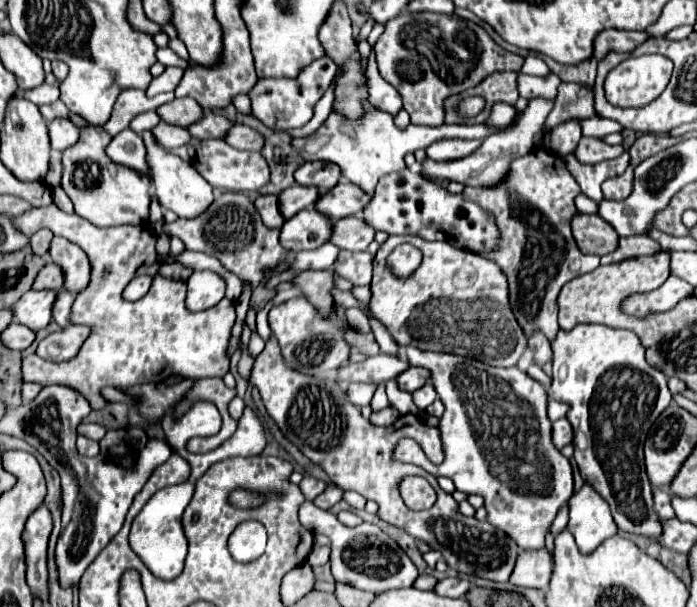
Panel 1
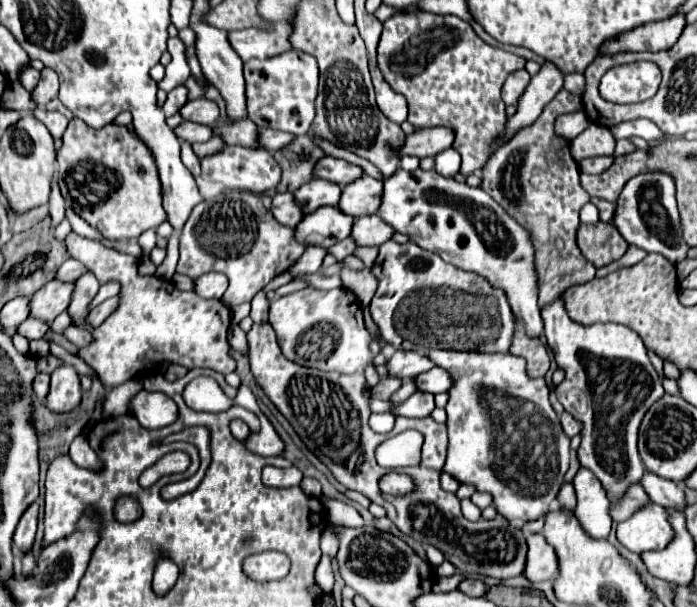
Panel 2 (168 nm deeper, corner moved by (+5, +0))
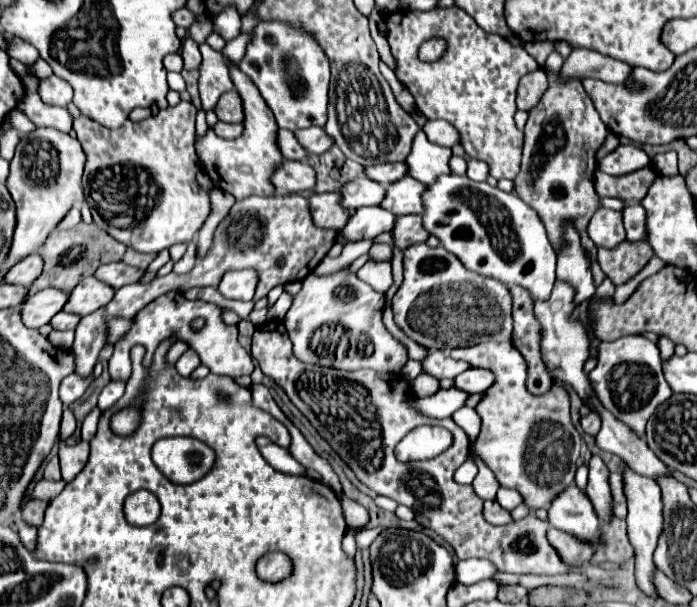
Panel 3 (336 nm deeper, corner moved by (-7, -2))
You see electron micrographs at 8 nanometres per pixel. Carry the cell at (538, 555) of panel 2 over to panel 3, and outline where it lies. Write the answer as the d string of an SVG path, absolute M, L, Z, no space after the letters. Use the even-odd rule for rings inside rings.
M556 528L548 530L548 540L550 540L552 546L556 546L556 550L564 558L564 562L568 562L572 566L588 562L594 556L594 550L596 550L590 542L578 540L576 536L562 532L562 530L556 530Z

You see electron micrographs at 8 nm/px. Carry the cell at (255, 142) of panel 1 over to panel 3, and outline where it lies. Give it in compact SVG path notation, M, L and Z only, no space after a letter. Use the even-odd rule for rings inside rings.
M304 128L304 130L296 130L296 136L300 140L300 144L310 150L310 154L324 154L324 150L330 150L334 146L332 138L328 138L328 134L324 134L324 128Z

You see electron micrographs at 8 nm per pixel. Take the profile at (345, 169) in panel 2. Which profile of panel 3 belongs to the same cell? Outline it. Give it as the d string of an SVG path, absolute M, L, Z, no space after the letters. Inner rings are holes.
M396 162L396 164L376 164L376 166L368 166L366 168L366 176L368 178L374 178L382 186L390 186L392 182L404 178L406 174L408 174L408 166L404 166L404 162Z

